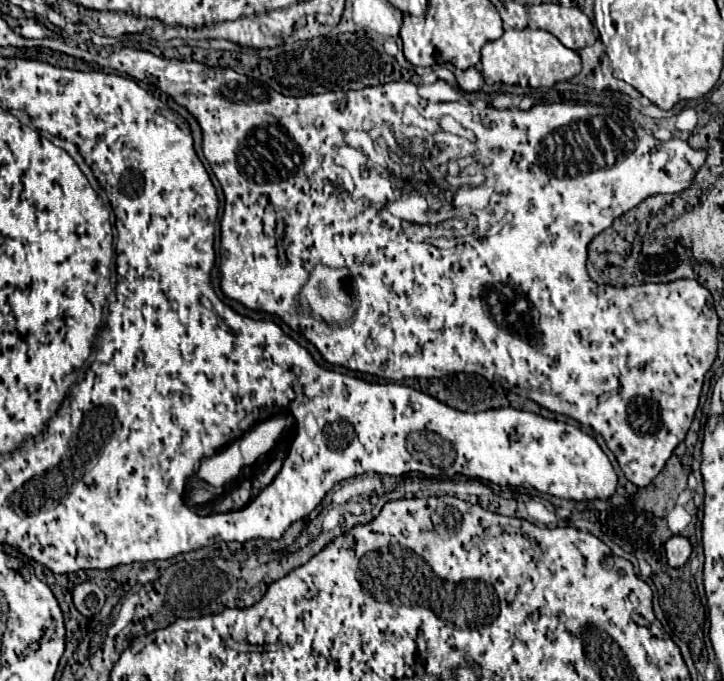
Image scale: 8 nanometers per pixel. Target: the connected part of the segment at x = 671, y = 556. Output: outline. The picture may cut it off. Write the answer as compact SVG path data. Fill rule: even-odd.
M674 535L666 541L666 557L668 557L670 567L676 567L676 569L684 567L690 553L692 553L692 547L690 547L690 541L686 537Z

